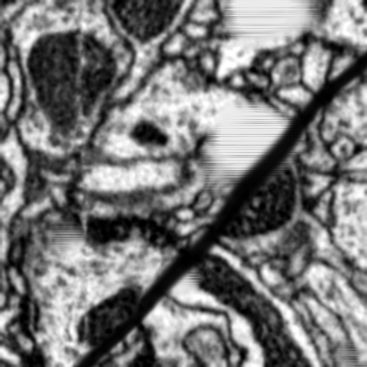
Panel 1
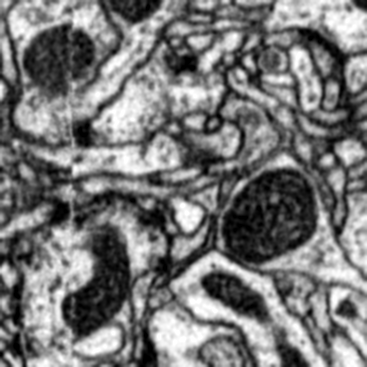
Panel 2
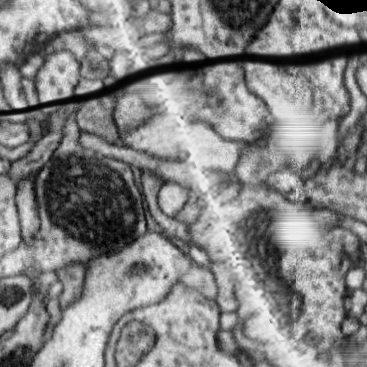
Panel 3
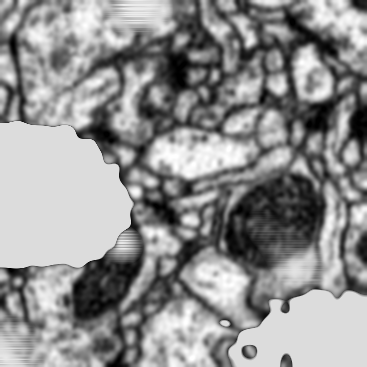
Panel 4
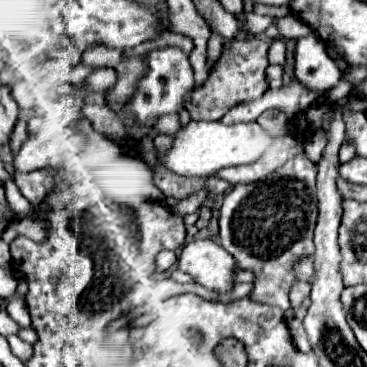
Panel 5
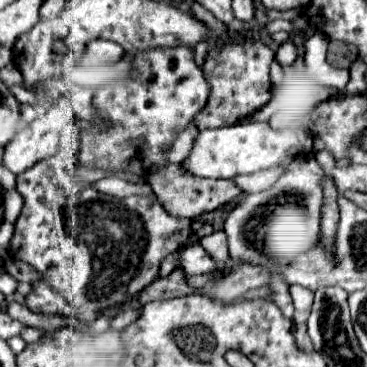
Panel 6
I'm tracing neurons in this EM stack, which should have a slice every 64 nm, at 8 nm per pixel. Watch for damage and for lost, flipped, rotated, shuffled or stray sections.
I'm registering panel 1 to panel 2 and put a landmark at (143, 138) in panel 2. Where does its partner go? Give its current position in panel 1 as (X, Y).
(159, 154)

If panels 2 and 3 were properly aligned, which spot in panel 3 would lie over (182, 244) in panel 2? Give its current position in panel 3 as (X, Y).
(180, 228)

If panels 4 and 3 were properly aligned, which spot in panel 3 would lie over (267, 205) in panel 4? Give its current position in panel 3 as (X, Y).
(94, 187)

